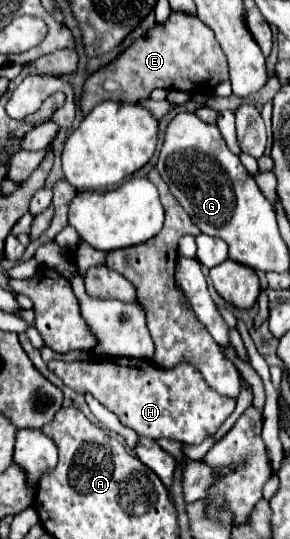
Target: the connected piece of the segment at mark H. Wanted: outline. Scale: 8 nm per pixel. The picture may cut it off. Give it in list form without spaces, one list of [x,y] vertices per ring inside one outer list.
[[[106,359],[106,361],[74,361],[74,363],[62,363],[62,361],[50,361],[48,367],[76,393],[92,393],[104,407],[108,407],[124,427],[134,429],[138,435],[150,437],[150,439],[176,439],[180,443],[192,443],[200,445],[206,437],[212,437],[218,427],[226,421],[226,417],[234,411],[236,401],[230,397],[224,397],[216,393],[192,365],[176,365],[176,369],[156,369],[156,365],[140,359]]]

